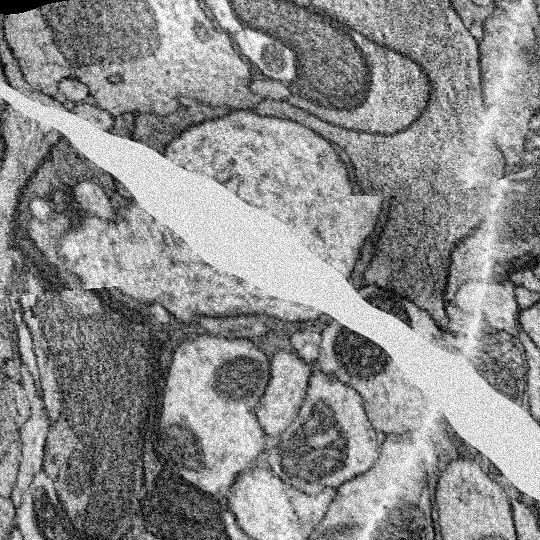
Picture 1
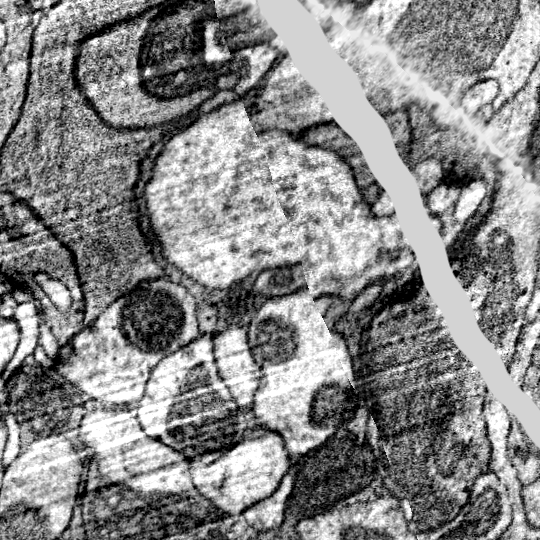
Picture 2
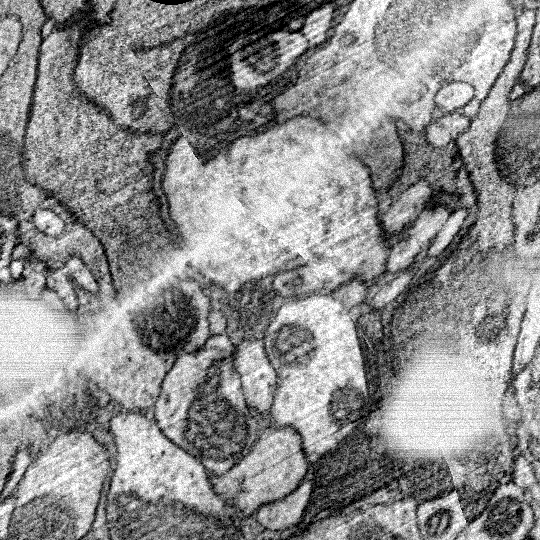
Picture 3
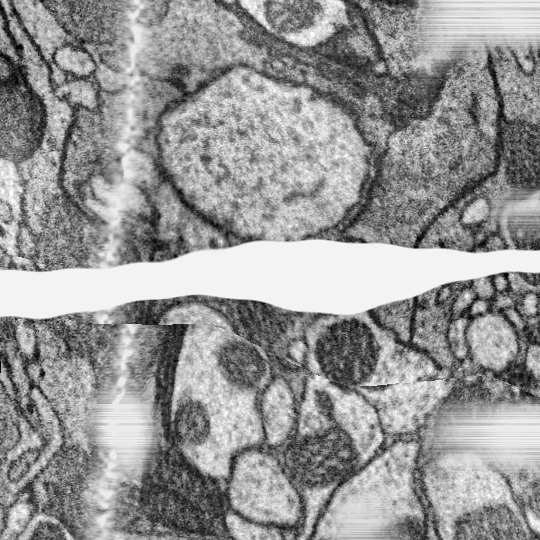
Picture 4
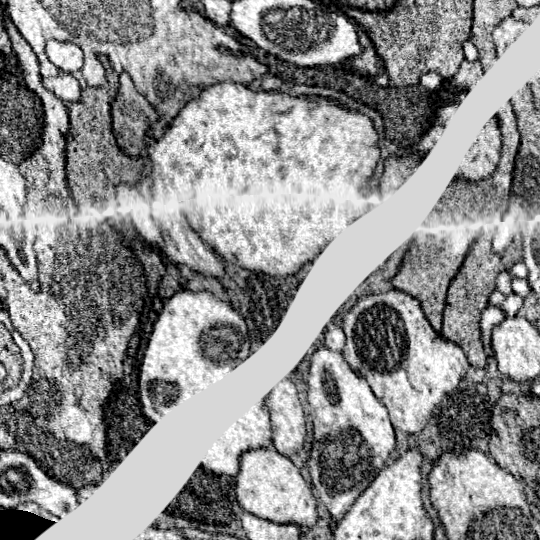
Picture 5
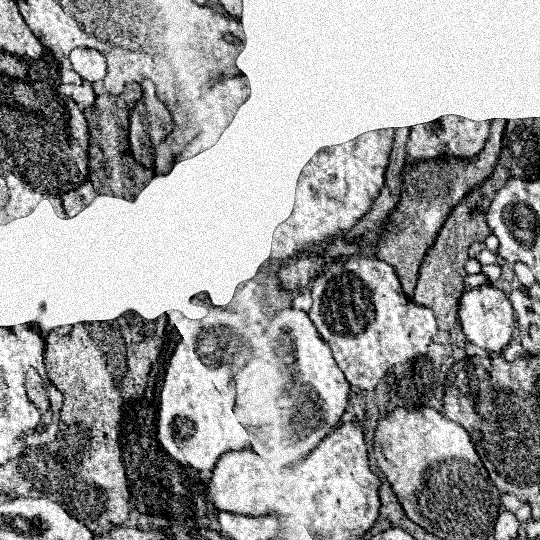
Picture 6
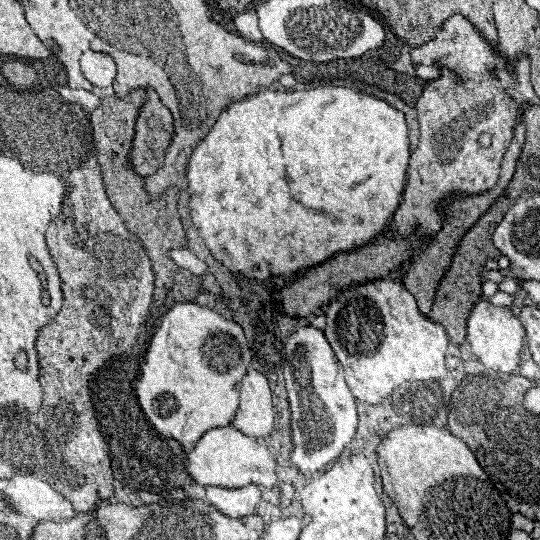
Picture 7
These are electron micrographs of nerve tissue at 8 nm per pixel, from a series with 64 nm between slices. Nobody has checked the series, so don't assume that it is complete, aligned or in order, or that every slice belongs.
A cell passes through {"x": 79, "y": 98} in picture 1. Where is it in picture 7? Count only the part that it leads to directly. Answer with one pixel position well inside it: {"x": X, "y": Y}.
{"x": 100, "y": 68}

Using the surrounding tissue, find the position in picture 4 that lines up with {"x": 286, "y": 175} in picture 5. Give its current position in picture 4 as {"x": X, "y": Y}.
{"x": 302, "y": 151}

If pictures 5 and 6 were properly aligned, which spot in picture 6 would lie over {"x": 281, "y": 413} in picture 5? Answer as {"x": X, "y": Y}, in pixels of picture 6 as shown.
{"x": 250, "y": 389}

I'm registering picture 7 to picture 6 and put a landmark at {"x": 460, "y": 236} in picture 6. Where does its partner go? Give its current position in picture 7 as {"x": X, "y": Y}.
{"x": 473, "y": 258}

